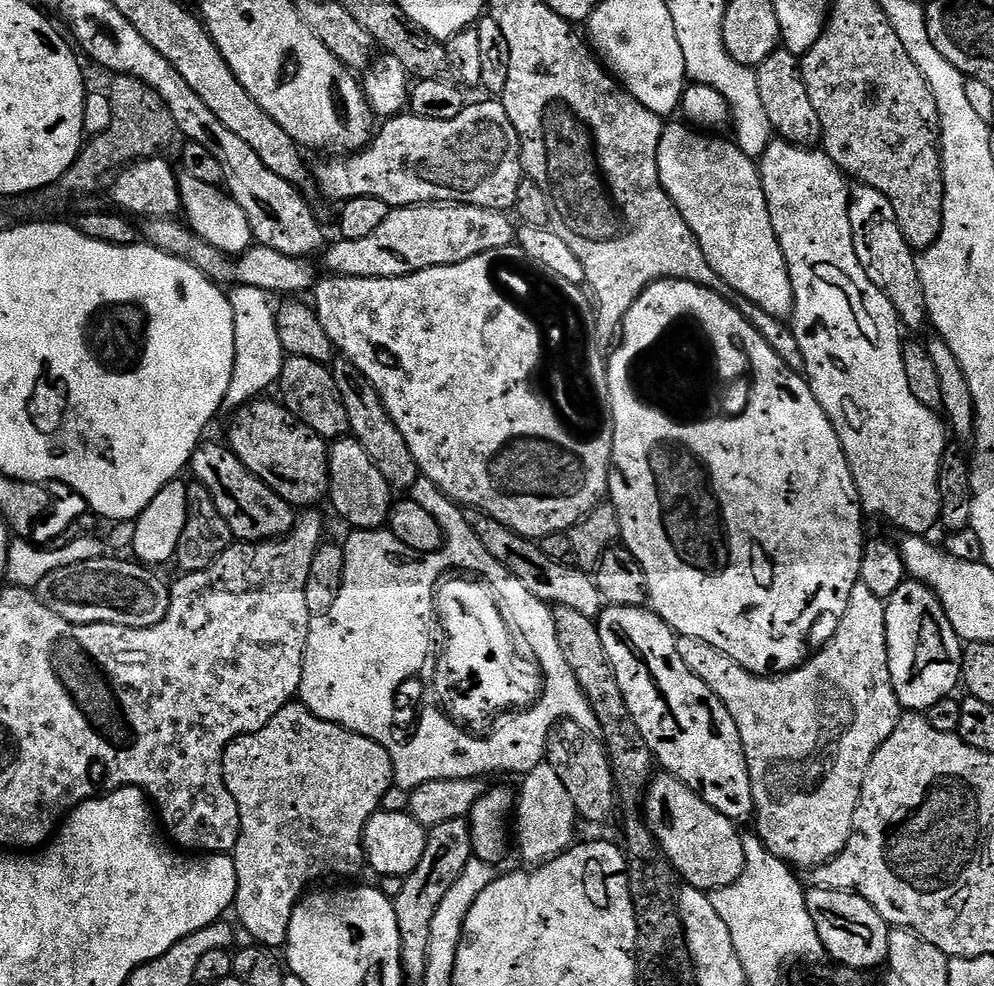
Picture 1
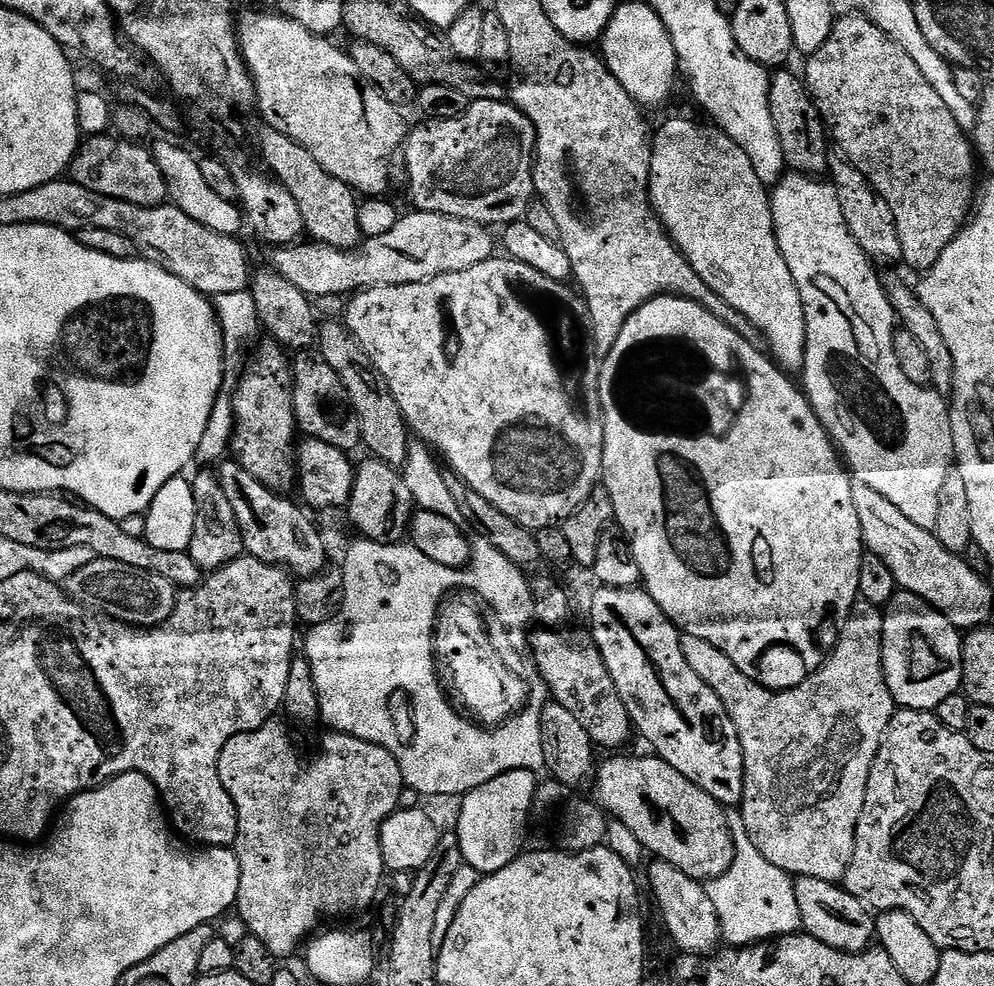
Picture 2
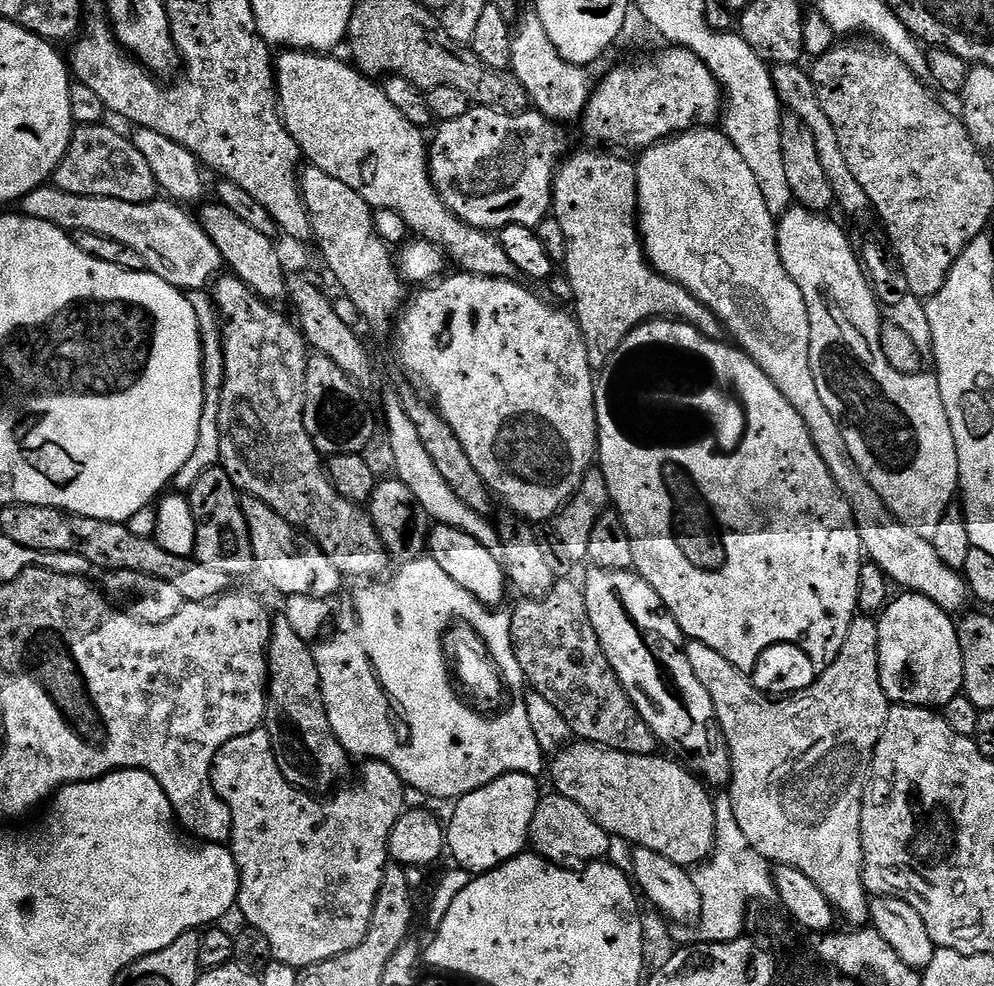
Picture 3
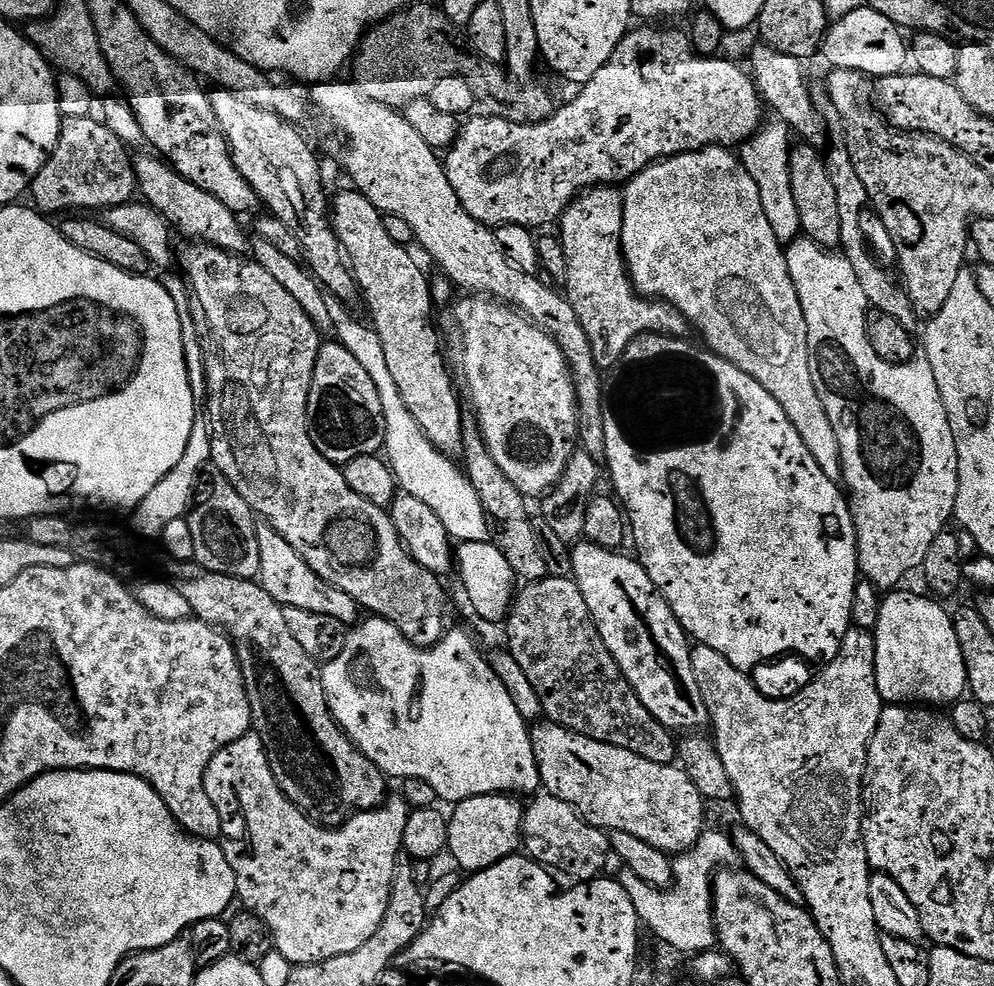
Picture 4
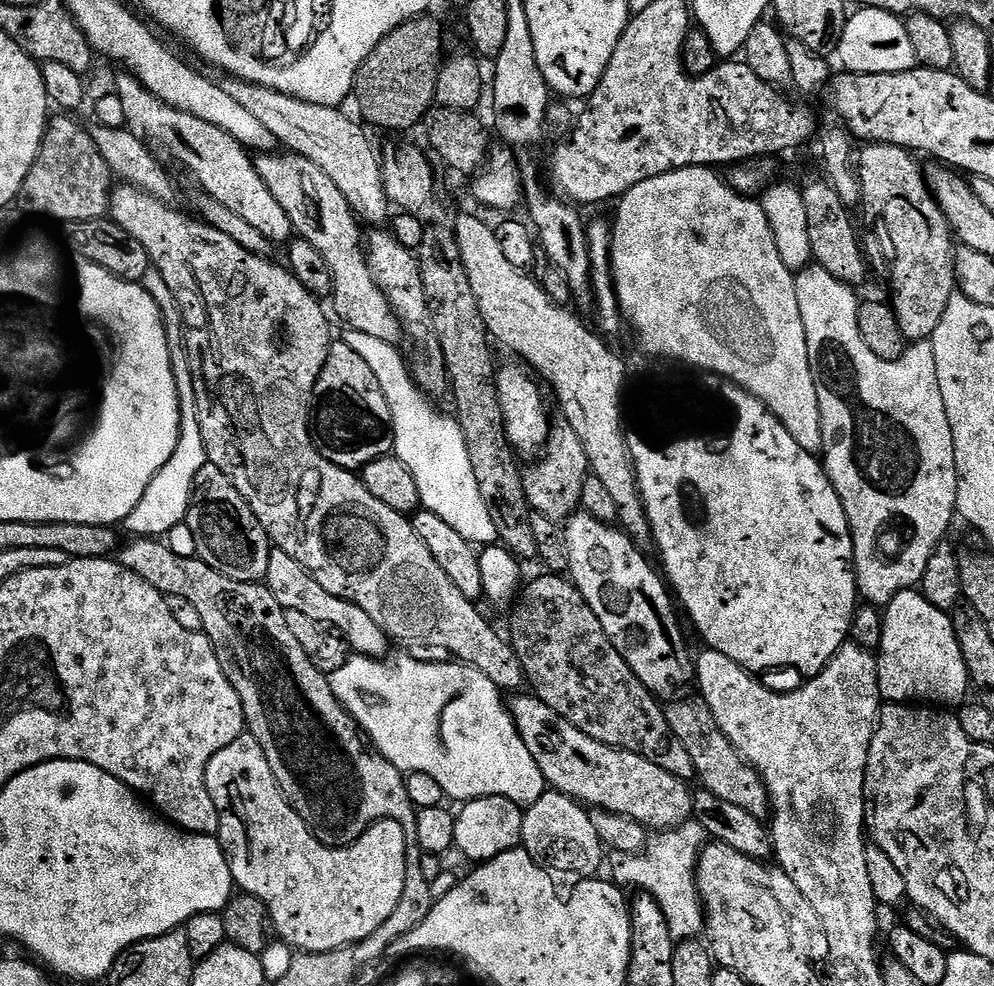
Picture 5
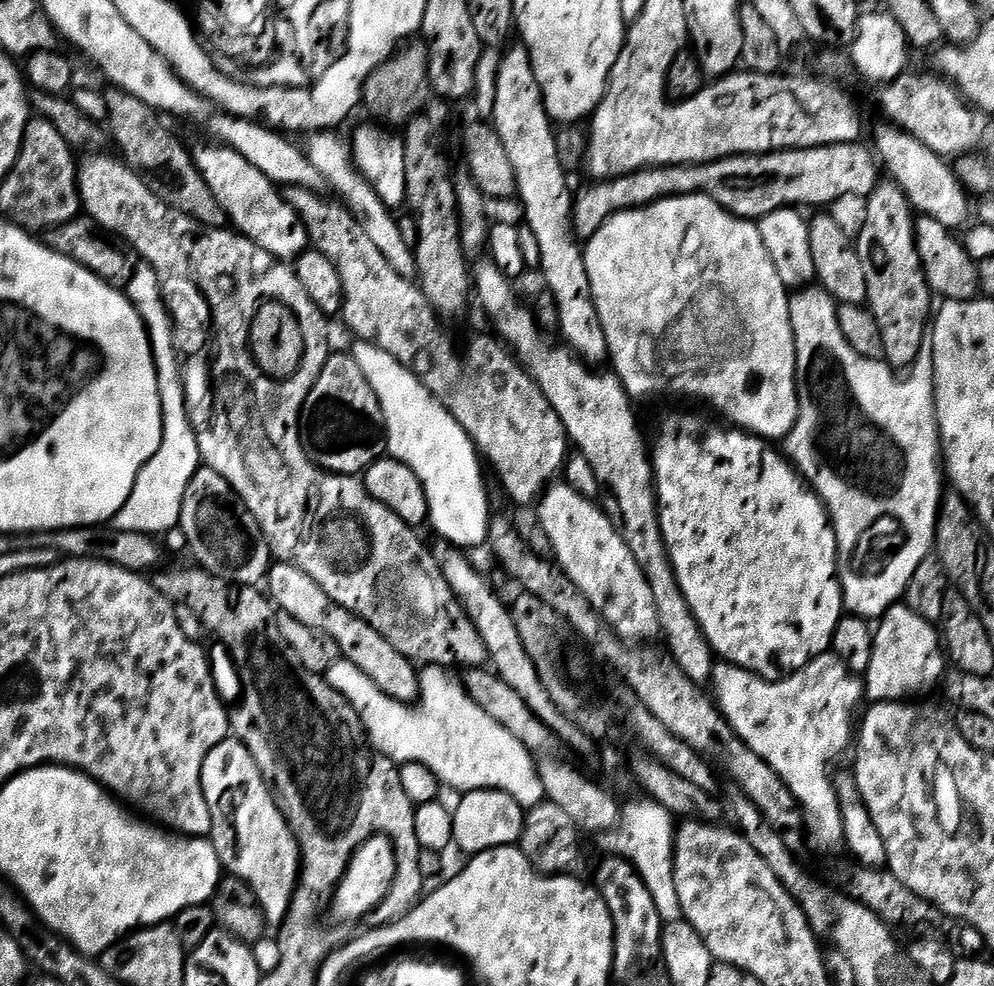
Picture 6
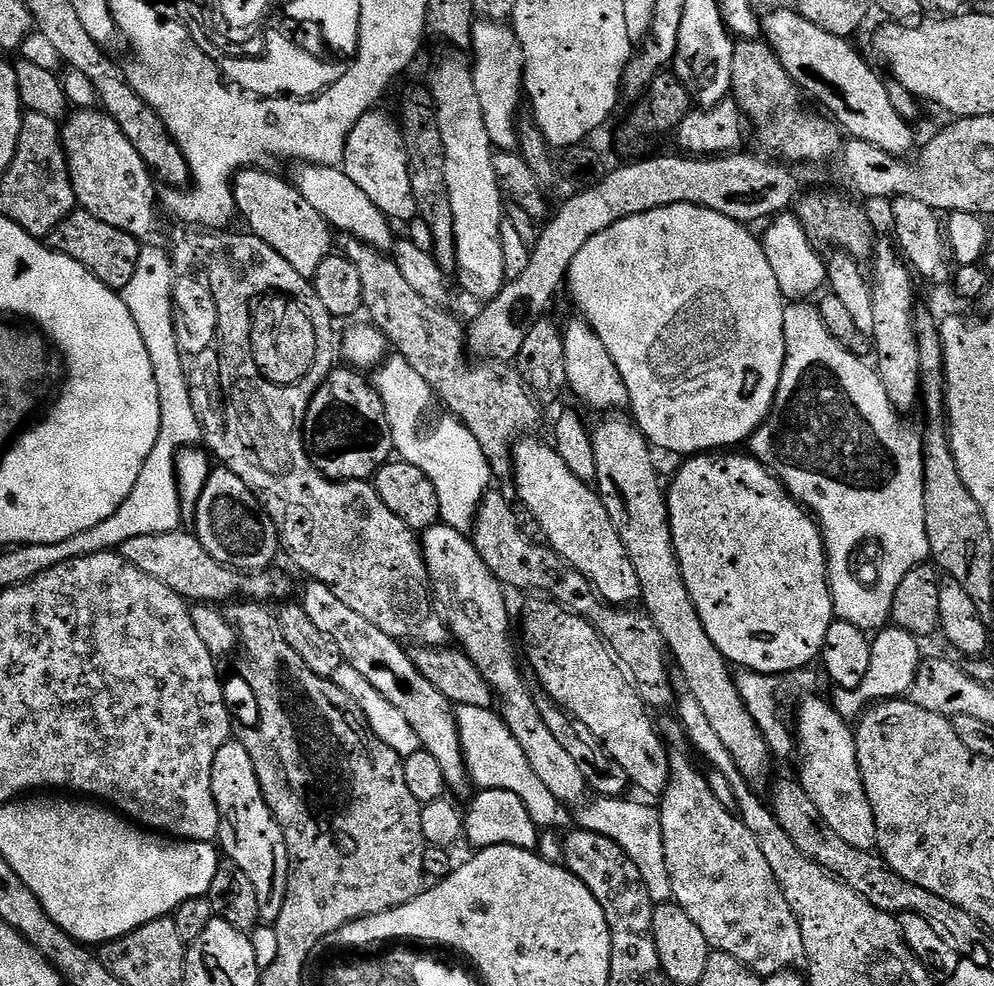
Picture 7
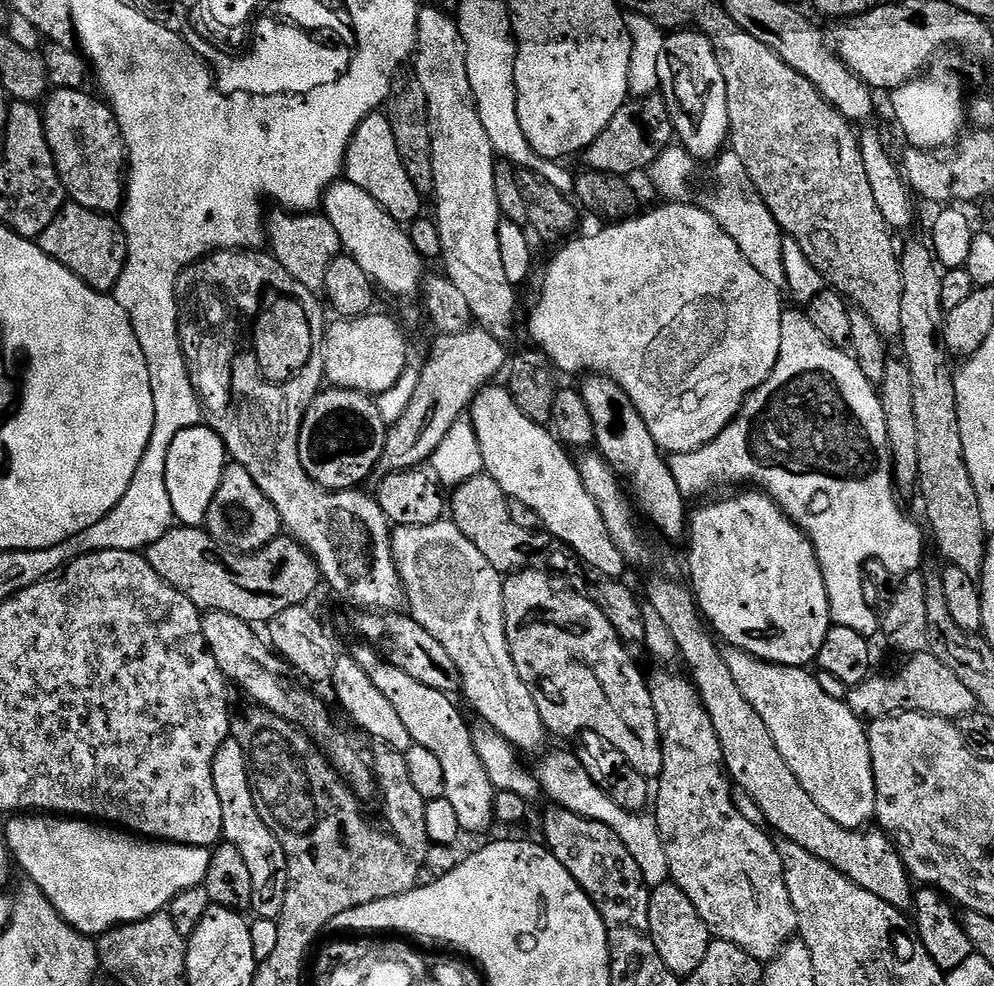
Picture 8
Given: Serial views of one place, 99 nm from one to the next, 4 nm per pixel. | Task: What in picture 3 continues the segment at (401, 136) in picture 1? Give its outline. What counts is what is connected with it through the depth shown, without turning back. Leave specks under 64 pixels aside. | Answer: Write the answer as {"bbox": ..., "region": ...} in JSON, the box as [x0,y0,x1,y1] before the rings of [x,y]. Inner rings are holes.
{"bbox":[428,106,564,230],"region":[[[473,106],[469,108],[462,118],[445,120],[439,125],[436,137],[431,137],[430,151],[428,154],[428,172],[432,175],[432,185],[442,198],[442,202],[452,213],[462,222],[466,222],[475,228],[485,230],[501,230],[508,226],[524,226],[536,229],[544,219],[550,216],[552,210],[552,177],[556,175],[556,169],[561,163],[562,155],[560,151],[564,148],[564,136],[559,132],[557,125],[553,121],[547,120],[540,112],[529,110],[527,112],[499,112],[493,108],[481,108]]]}

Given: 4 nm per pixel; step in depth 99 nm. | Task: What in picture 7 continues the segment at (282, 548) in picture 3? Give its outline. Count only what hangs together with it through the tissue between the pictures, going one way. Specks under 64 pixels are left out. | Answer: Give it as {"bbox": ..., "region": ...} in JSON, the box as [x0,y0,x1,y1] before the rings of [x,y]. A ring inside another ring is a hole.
{"bbox":[298,582,470,797],"region":[[[308,582],[304,593],[298,596],[298,603],[306,610],[310,622],[322,630],[322,634],[330,634],[330,638],[338,642],[344,663],[354,666],[354,670],[358,670],[358,674],[362,674],[362,678],[366,678],[366,682],[370,682],[370,686],[374,686],[374,690],[378,690],[378,694],[382,694],[382,698],[386,698],[386,702],[395,706],[406,717],[406,722],[410,722],[410,730],[418,734],[421,749],[429,752],[432,760],[442,766],[442,778],[447,791],[467,797],[470,777],[467,762],[464,761],[457,713],[452,703],[438,694],[438,690],[434,690],[426,678],[422,678],[418,666],[414,666],[409,649],[401,641],[390,638],[390,634],[382,634],[382,630],[366,622],[362,614],[350,610],[350,606],[346,606],[346,602],[342,602],[342,598],[338,598],[334,590],[325,584]]]}

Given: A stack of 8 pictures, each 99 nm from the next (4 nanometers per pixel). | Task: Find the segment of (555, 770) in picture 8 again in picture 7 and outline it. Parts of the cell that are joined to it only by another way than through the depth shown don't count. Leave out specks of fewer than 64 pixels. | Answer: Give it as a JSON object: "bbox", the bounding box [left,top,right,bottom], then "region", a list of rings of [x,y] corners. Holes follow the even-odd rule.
{"bbox":[579,797,674,904],"region":[[[623,797],[600,798],[597,799],[597,804],[592,804],[589,808],[581,807],[579,827],[618,842],[627,856],[638,866],[652,902],[654,904],[669,903],[674,898],[673,883],[670,882],[669,870],[666,867],[660,813],[653,805],[650,807],[628,799]]]}

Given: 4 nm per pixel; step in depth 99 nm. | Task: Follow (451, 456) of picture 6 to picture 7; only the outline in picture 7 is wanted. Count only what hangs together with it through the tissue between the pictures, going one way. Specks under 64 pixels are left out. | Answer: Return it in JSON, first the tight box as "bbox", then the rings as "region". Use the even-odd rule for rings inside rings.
{"bbox":[374,355,494,533],"region":[[[393,355],[375,369],[374,375],[376,393],[386,406],[393,449],[398,453],[399,459],[418,466],[418,470],[422,470],[422,474],[426,474],[426,478],[434,482],[434,490],[438,490],[441,521],[467,533],[475,521],[481,501],[484,500],[484,493],[489,491],[491,484],[488,483],[493,483],[494,480],[486,454],[482,454],[482,446],[478,446],[474,434],[466,430],[463,422],[455,418],[440,420],[433,432],[423,432],[424,411],[434,404],[434,393],[426,378],[421,378],[418,370],[410,366],[410,362]]]}

